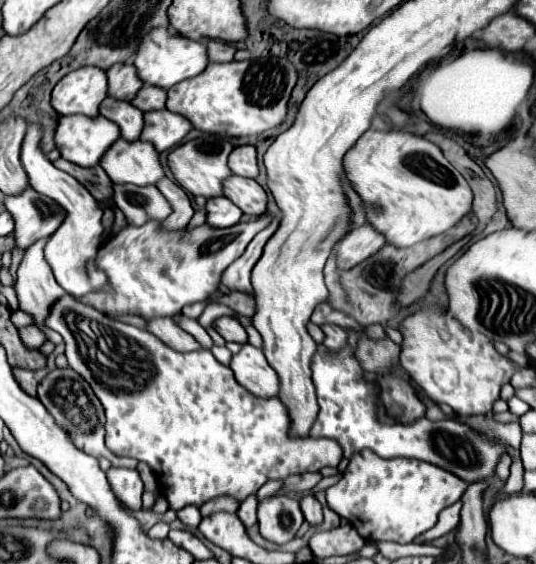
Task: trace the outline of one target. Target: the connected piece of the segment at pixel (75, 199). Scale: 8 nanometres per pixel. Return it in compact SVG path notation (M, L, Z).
M37 124L27 126L27 134L21 148L21 162L29 176L31 188L35 188L39 194L53 198L67 210L65 222L45 244L45 258L53 270L57 284L67 294L73 296L83 296L87 292L97 292L97 288L105 288L107 276L95 266L95 256L97 256L97 248L101 246L101 234L103 234L103 226L101 226L103 210L97 208L99 202L89 194L87 188L83 188L81 182L55 168L49 162L49 158L41 152L41 128Z

